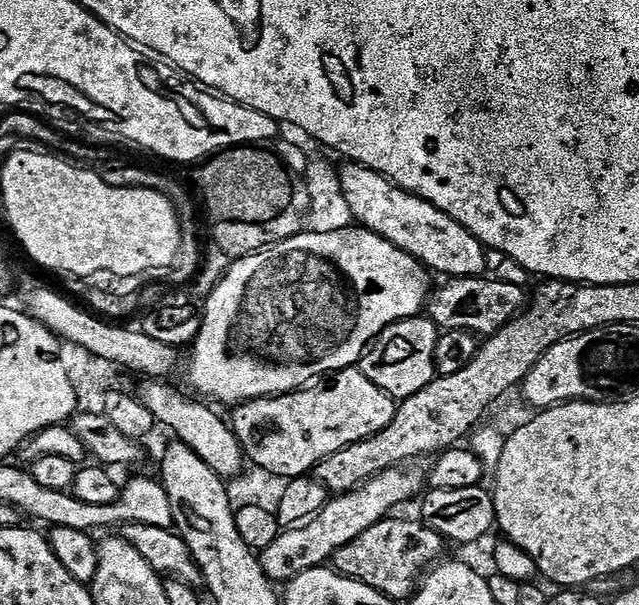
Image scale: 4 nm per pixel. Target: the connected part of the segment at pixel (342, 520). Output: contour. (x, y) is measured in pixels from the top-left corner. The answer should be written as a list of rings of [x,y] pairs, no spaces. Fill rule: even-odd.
[[[397,467],[379,473],[367,485],[353,489],[351,493],[333,496],[307,523],[281,532],[280,536],[274,539],[274,543],[270,543],[270,547],[266,547],[259,554],[260,566],[269,581],[287,583],[299,573],[305,573],[307,569],[323,566],[327,562],[324,560],[327,557],[329,560],[336,550],[362,535],[362,531],[366,531],[371,525],[385,520],[395,505],[404,505],[411,497],[419,498],[420,488],[426,485],[426,473],[412,468],[416,467]]]

